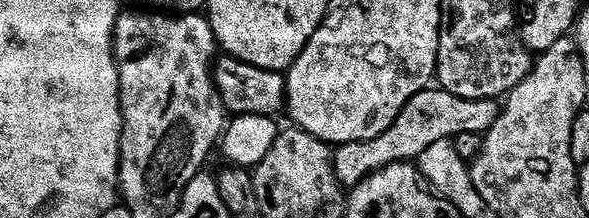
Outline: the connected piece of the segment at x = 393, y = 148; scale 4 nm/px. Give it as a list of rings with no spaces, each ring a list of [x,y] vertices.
[[[440,88],[424,90],[405,105],[395,124],[391,124],[391,128],[387,128],[383,136],[375,136],[375,140],[366,142],[348,142],[336,147],[333,150],[333,171],[342,186],[358,186],[367,176],[391,164],[412,163],[420,159],[421,154],[431,148],[431,144],[455,139],[463,132],[475,132],[482,136],[488,134],[502,109],[502,103],[495,98],[467,100]]]

